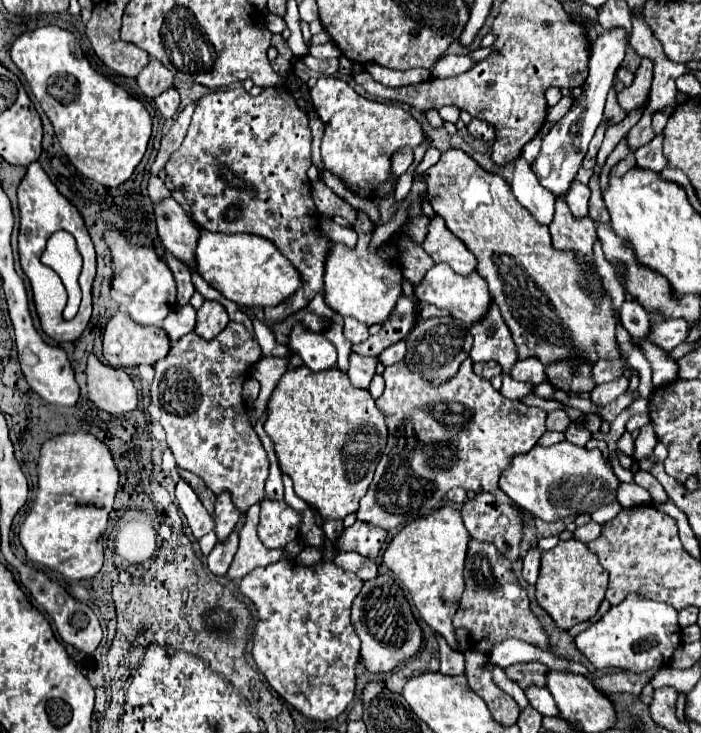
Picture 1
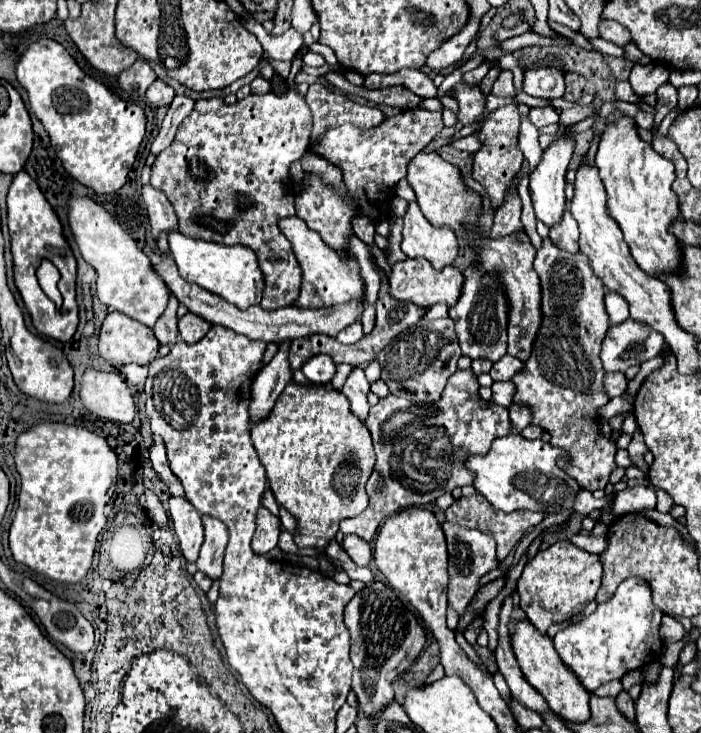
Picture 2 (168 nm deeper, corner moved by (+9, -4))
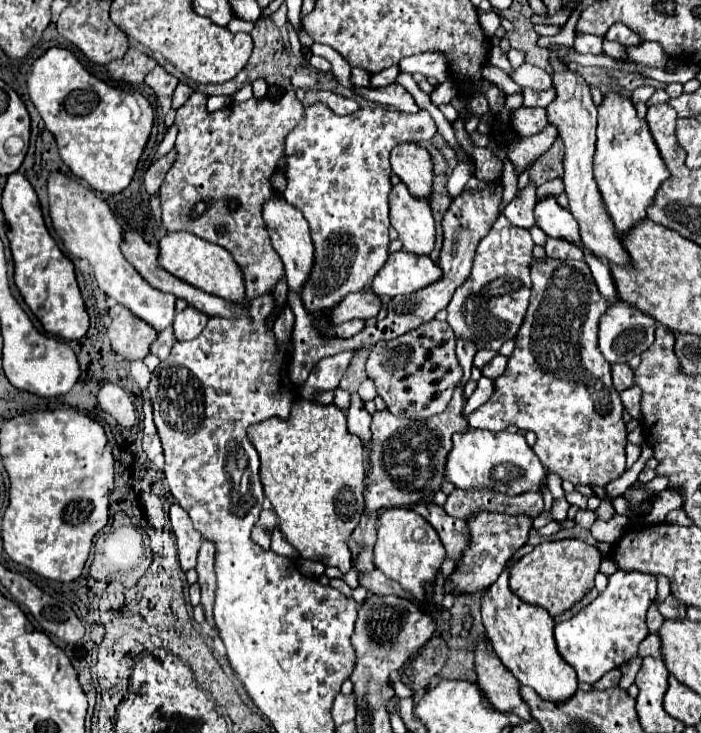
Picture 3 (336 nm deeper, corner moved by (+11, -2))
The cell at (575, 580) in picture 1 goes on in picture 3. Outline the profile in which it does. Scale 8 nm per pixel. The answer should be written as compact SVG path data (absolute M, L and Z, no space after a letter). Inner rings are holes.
M567 538L557 542L543 542L511 568L511 592L517 594L517 598L521 598L523 602L541 606L551 616L559 616L593 588L601 560L603 556L599 554L599 550L581 540Z

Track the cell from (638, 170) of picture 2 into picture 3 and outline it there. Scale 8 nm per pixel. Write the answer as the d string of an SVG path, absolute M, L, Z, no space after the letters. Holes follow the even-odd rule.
M609 92L599 106L593 174L619 238L647 218L647 208L655 202L657 190L671 176L649 134L647 122L637 118L633 102L621 94Z

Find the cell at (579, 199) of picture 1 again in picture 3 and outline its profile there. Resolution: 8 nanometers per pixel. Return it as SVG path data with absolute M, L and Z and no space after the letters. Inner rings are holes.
M547 238L547 244L545 244L545 250L547 250L547 256L549 258L573 258L573 260L581 260L585 254L579 246L575 246L573 242L569 240L563 240L563 238Z

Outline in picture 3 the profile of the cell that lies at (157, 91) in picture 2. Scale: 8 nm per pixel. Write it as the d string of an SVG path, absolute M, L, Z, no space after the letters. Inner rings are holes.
M155 66L153 72L147 74L145 84L147 84L157 96L171 96L171 94L175 92L177 78L171 76L171 74L167 74L161 66Z

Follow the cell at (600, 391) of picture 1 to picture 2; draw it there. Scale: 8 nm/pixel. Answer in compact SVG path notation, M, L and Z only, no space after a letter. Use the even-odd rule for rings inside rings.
M609 372L609 374L605 374L603 384L605 384L605 390L607 390L609 398L613 398L613 396L621 396L625 392L627 378L621 372Z

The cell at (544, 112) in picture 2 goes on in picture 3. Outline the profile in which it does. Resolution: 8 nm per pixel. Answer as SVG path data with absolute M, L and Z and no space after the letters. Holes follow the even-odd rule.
M521 106L513 112L513 118L511 118L511 126L513 126L513 130L517 130L519 136L539 134L547 124L549 124L549 120L547 120L545 108Z

